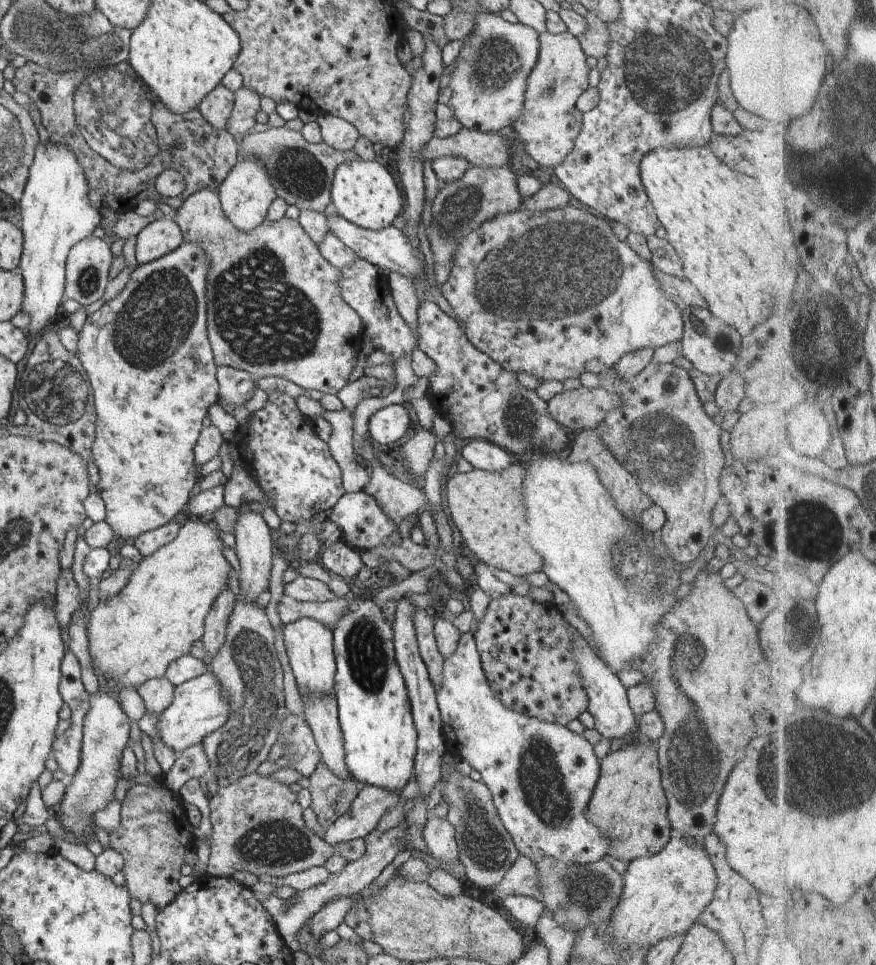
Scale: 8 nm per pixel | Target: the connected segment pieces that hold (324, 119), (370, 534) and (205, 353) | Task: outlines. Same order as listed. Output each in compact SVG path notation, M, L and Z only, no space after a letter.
M324 113L317 114L315 122L319 126L321 143L327 144L339 152L351 153L359 134L349 122Z
M363 491L344 493L331 508L329 520L341 531L341 540L351 549L372 549L390 545L389 536L395 532L395 524L377 506L375 500Z
M181 242L177 248L168 254L151 260L146 264L137 265L129 276L125 287L115 298L104 302L96 312L88 314L85 323L77 336L77 355L81 367L86 375L86 381L90 385L90 393L94 402L96 420L94 423L94 440L91 446L91 458L99 474L99 482L96 485L96 493L100 496L104 505L103 522L111 528L113 534L126 540L135 539L139 534L159 528L167 524L173 516L185 507L189 496L196 490L195 485L199 480L199 469L194 464L193 444L203 428L203 417L207 414L207 408L217 402L219 398L216 380L216 367L213 362L213 354L205 336L206 312L205 312L205 276L207 276L209 260L199 244L195 242Z

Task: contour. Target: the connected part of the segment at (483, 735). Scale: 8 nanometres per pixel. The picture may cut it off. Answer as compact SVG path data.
M471 632L460 635L455 651L443 658L441 684L434 688L446 752L455 760L465 760L479 773L481 783L491 794L493 808L518 854L534 860L549 856L564 864L597 862L607 854L609 840L585 818L585 806L599 776L599 764L592 745L565 726L539 721L503 706L489 689L474 640Z

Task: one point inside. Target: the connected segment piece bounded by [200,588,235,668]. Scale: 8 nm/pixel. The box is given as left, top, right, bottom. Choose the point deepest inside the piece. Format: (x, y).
(213, 634)

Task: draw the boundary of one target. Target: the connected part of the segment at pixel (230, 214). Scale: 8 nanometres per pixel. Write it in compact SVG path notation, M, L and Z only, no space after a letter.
M255 156L239 157L233 168L226 174L225 180L218 186L217 192L221 214L239 232L251 232L253 228L257 228L266 219L267 208L276 198L269 176L263 164Z

